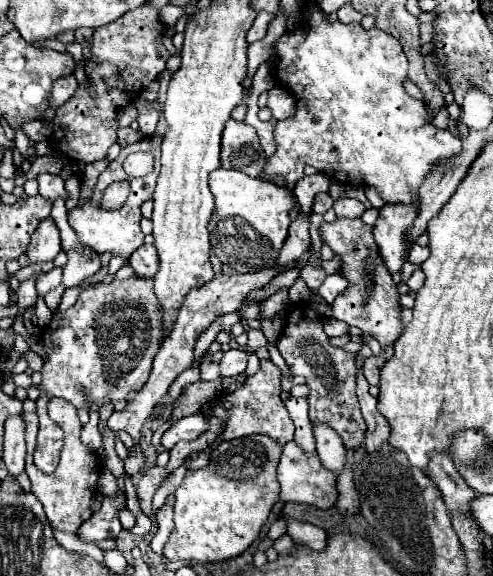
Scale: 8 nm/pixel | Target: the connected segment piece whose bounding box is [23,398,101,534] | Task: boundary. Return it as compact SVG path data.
M51 398L49 400L49 416L65 432L65 446L61 450L61 464L57 466L57 470L53 474L43 474L43 472L39 472L35 468L35 464L33 464L33 450L35 450L35 438L37 438L39 420L37 420L35 412L23 412L25 442L27 442L25 470L27 470L27 476L31 480L31 492L43 504L45 514L47 514L47 518L51 522L51 528L75 534L79 530L79 526L85 520L89 520L91 514L93 514L89 502L91 502L91 496L95 494L95 488L97 488L101 462L99 462L97 454L89 446L85 446L81 442L81 438L79 438L79 434L81 434L81 422L79 422L79 416L77 416L77 408L73 404L67 404L67 400L61 400L61 398Z

